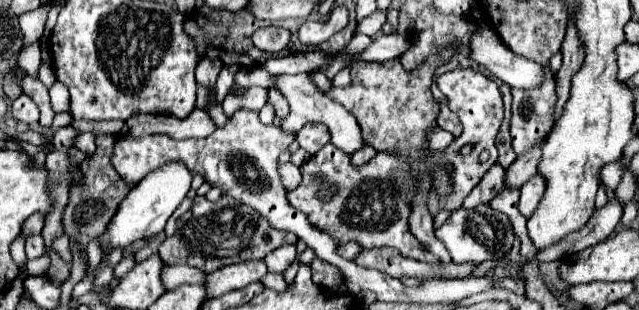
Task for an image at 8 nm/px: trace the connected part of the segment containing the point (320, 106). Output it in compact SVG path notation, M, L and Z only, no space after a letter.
M312 72L306 74L296 74L296 76L278 76L278 90L288 98L290 102L290 114L282 120L282 128L288 132L298 132L306 122L324 122L330 132L332 132L332 144L348 154L352 154L354 150L362 148L364 140L360 136L360 126L356 122L356 118L338 102L334 102L332 98L328 98L312 80L310 80Z

